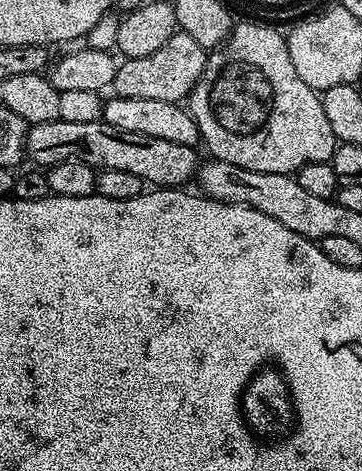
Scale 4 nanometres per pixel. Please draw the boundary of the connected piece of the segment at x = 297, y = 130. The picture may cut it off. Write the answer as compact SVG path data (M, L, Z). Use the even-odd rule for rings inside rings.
M240 22L233 25L232 33L228 35L226 41L221 42L208 54L208 63L204 65L202 76L198 84L192 89L192 93L186 99L187 109L200 129L200 142L209 150L212 158L222 160L226 164L234 164L238 168L246 168L250 172L274 172L275 174L295 175L297 170L301 170L306 164L315 162L331 162L332 154L337 148L337 140L334 131L330 129L330 123L326 121L326 112L322 112L320 94L310 88L310 84L305 84L298 76L298 71L294 68L294 63L290 60L288 51L288 40L283 33L279 34L272 26L267 26L264 22Z

